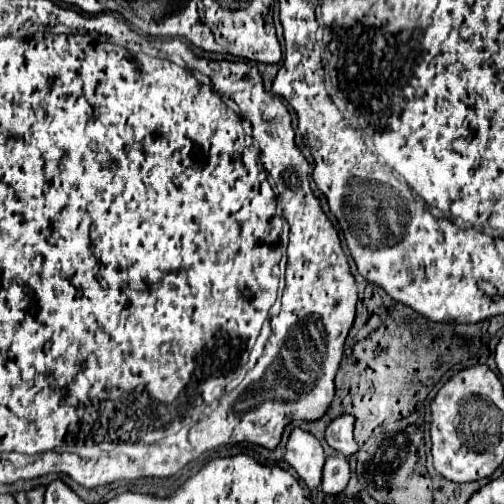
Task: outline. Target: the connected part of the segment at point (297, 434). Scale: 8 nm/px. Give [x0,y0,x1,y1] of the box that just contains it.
[285,429,325,489]

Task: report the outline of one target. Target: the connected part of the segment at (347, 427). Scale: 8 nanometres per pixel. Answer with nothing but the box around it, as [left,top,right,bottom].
[325,415,359,457]

